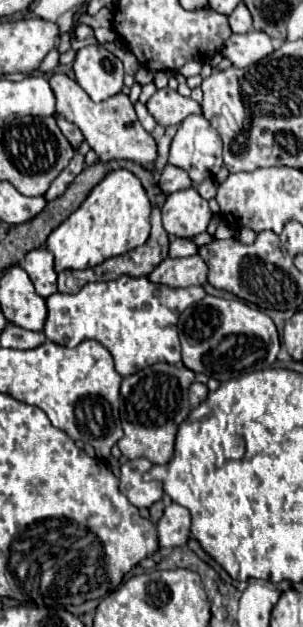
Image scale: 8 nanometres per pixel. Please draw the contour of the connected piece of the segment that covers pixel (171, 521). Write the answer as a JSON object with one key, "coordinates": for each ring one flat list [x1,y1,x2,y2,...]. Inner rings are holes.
{"coordinates":[[169,502,167,508,165,508,163,518,157,524,159,546,161,548,177,548,177,546,187,544,189,526,191,526,189,510,175,504,175,502]]}

